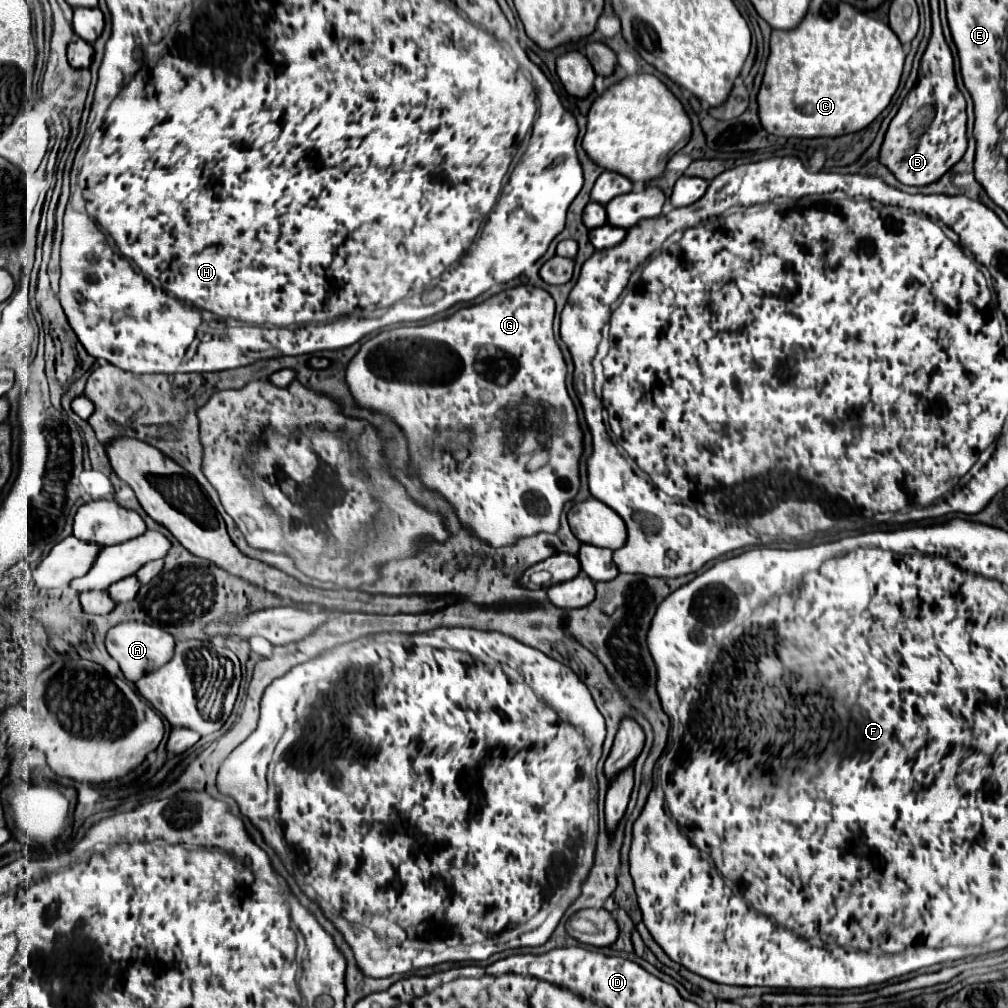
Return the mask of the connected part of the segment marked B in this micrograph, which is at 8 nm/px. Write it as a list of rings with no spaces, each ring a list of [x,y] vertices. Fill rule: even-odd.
[[[938,3],[932,5],[932,37],[922,57],[918,83],[912,89],[914,99],[902,101],[896,117],[890,121],[880,147],[878,161],[886,165],[904,185],[930,185],[938,181],[966,151],[966,101],[956,87],[954,61],[950,47],[944,41]]]

